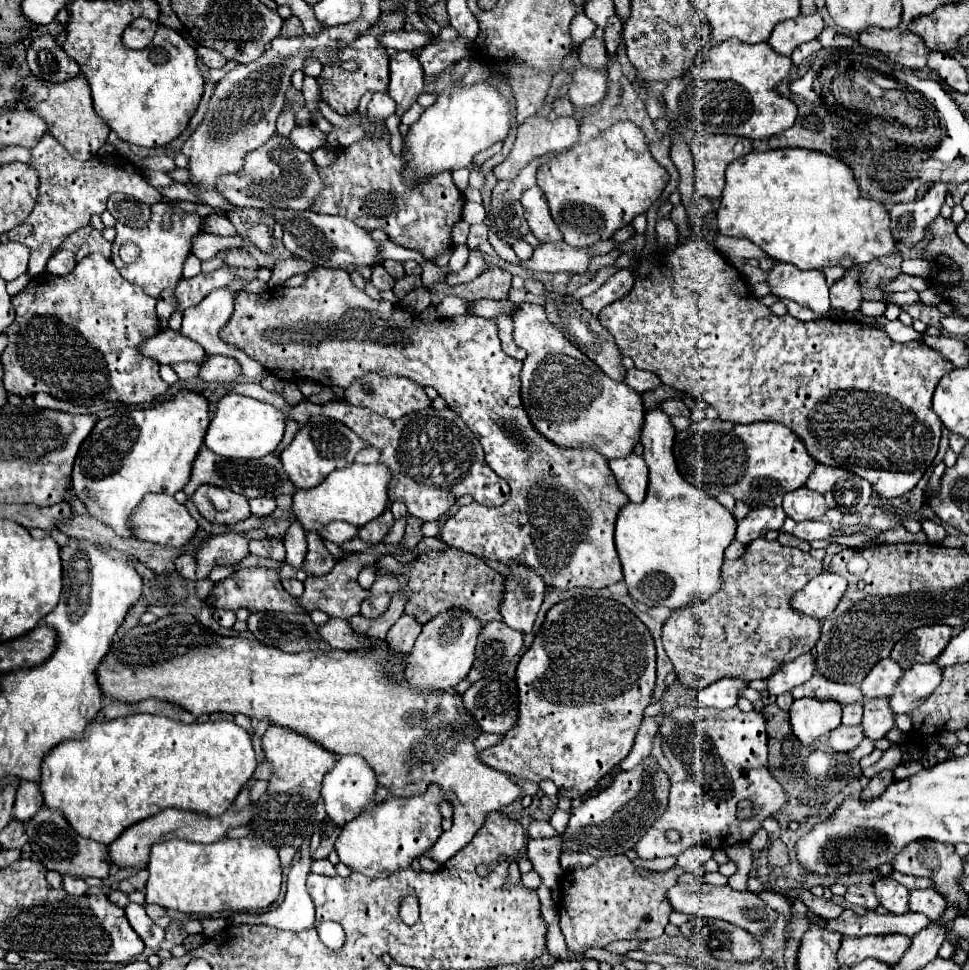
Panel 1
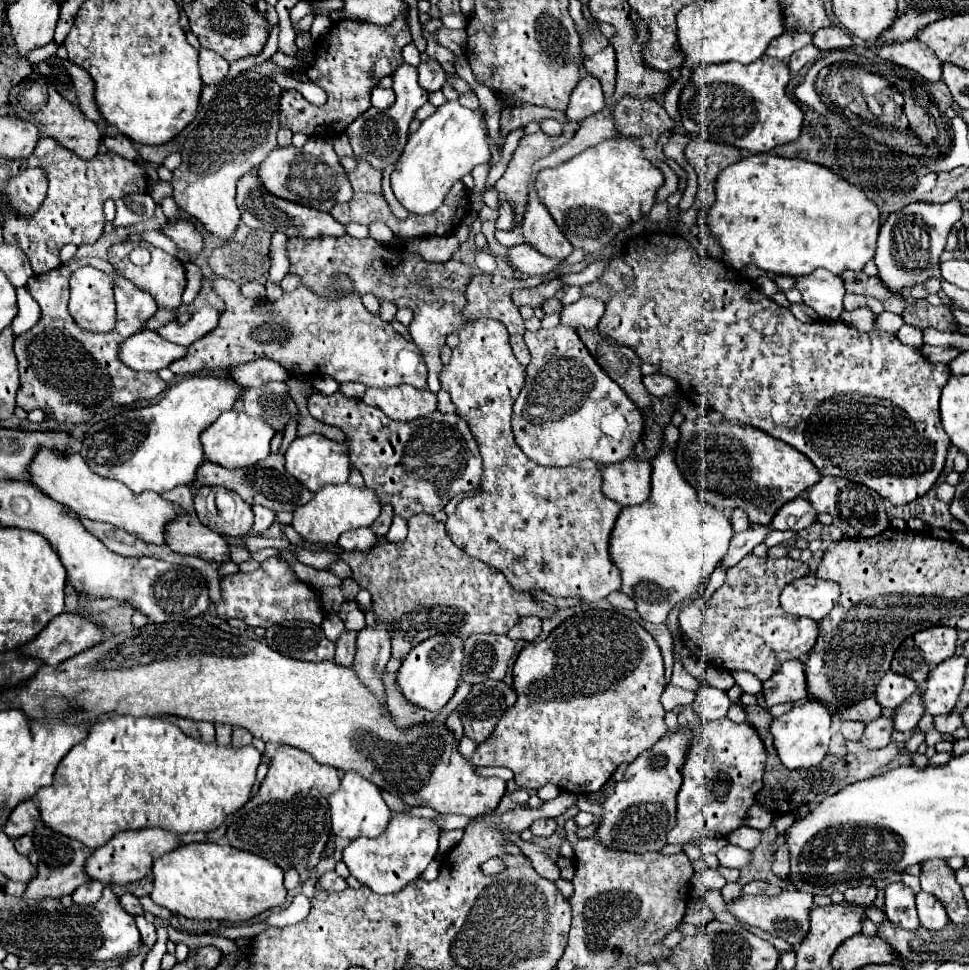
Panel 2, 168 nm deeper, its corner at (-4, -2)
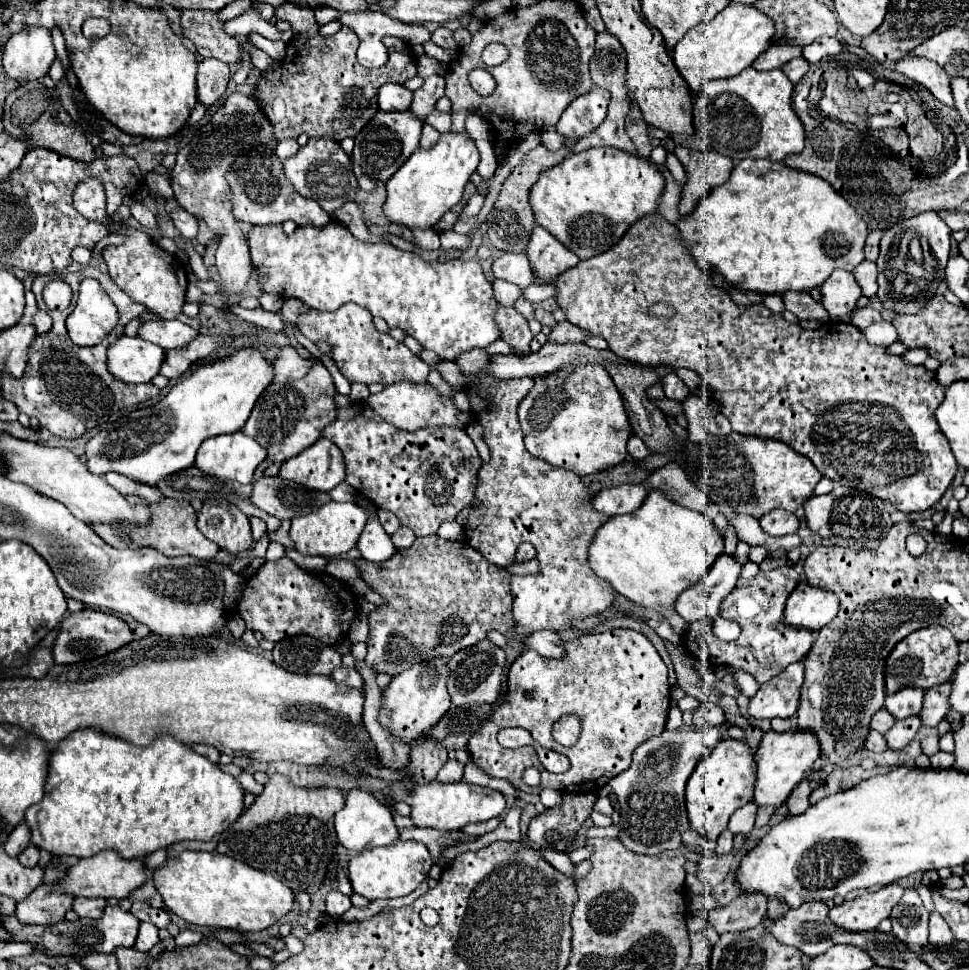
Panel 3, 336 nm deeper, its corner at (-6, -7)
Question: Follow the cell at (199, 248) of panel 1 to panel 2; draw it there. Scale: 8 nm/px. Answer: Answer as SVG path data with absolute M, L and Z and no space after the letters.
M180 220L180 222L176 222L176 224L172 224L172 222L168 222L164 228L162 228L162 232L168 236L168 238L172 238L176 244L178 244L178 248L182 248L182 250L188 250L188 252L192 252L192 254L200 254L202 250L204 250L204 238L202 238L202 234L196 230L196 226L192 224L192 222L188 222L188 220Z

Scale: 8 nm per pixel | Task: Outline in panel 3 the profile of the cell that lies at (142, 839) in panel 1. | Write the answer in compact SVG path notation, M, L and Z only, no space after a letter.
M100 851L98 855L92 855L88 859L80 859L76 865L72 865L64 879L60 879L56 885L60 891L72 897L86 897L86 899L124 899L134 889L144 885L146 881L146 869L142 859L122 859L116 855L116 851Z

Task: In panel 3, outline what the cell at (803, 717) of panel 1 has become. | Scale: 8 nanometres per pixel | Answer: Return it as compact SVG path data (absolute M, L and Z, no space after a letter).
M772 729L764 733L760 745L756 747L756 783L754 783L754 803L756 805L782 805L790 791L810 775L812 763L818 759L818 739L814 735L800 735L800 731L774 733Z

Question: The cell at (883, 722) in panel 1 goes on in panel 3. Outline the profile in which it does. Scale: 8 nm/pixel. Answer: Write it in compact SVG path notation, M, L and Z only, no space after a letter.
M946 681L926 691L926 703L920 711L924 727L936 727L946 717L946 713L950 711L950 703L948 703L950 689L952 689L952 681Z

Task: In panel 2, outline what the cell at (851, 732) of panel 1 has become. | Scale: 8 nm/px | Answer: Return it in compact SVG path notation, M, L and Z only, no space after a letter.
M880 716L874 722L868 722L860 738L860 744L864 748L884 748L890 742L890 734L892 734L892 720L886 716Z

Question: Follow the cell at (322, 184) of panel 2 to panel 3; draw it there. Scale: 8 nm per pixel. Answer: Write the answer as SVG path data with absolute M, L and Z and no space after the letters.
M314 137L306 143L306 147L300 147L300 151L284 161L286 177L294 183L294 189L300 195L306 195L308 199L314 199L318 205L322 205L330 217L334 217L334 211L342 207L348 201L354 201L356 195L356 175L352 171L352 159L344 153L340 143L332 141L330 137Z

